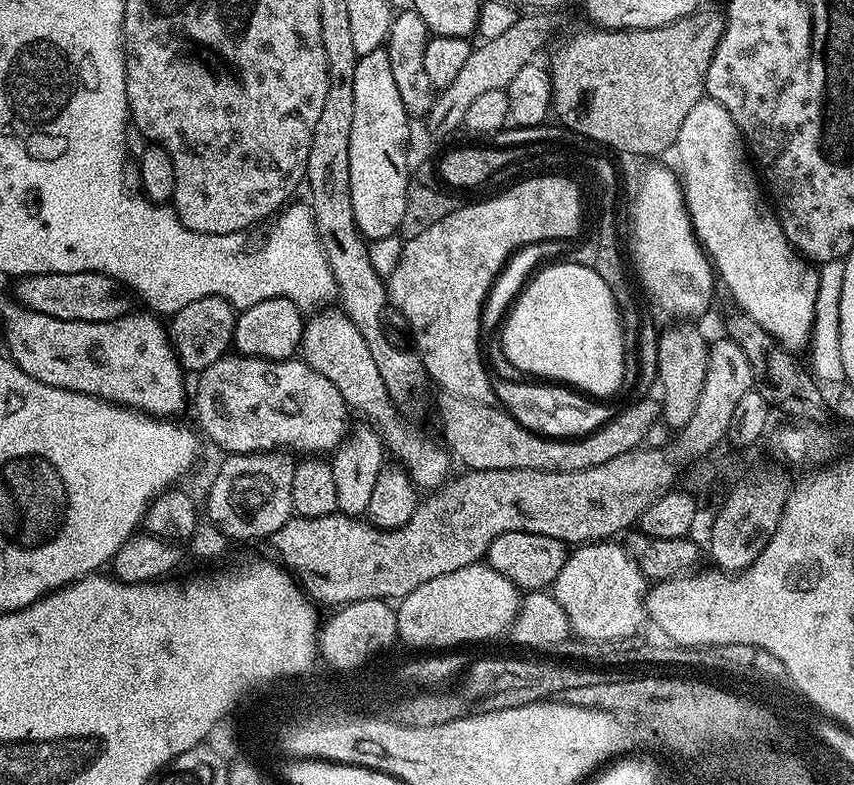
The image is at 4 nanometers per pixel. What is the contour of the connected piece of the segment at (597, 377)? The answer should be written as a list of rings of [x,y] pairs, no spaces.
[[[552,262],[541,267],[524,285],[523,291],[507,313],[502,324],[504,333],[500,332],[498,336],[504,344],[506,358],[510,358],[514,366],[518,366],[521,374],[529,377],[559,382],[593,398],[616,396],[620,391],[624,360],[620,309],[616,307],[609,287],[599,277],[595,268],[589,268],[581,262],[558,263],[560,262]]]

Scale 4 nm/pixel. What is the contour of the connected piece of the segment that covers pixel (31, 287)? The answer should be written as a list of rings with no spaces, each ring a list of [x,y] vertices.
[[[97,272],[78,274],[42,274],[21,277],[12,289],[13,297],[24,308],[50,318],[62,318],[66,322],[110,322],[119,316],[127,316],[129,289],[114,278]]]

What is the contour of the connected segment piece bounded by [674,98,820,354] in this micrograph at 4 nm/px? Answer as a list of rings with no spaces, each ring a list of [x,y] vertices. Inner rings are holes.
[[[707,98],[699,100],[694,110],[686,114],[682,130],[678,130],[675,152],[680,159],[678,172],[682,177],[688,215],[692,217],[692,229],[696,231],[697,240],[704,245],[719,279],[721,276],[722,284],[729,288],[731,299],[736,300],[735,307],[754,318],[754,322],[758,322],[758,326],[769,332],[788,352],[803,353],[812,338],[820,274],[786,238],[773,205],[762,191],[762,184],[754,171],[749,149],[745,145],[744,137],[740,135],[740,127],[736,125],[734,118],[730,118],[726,106]]]

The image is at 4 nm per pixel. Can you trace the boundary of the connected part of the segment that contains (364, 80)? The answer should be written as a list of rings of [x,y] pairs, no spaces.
[[[384,48],[363,53],[354,70],[354,123],[350,129],[350,197],[353,203],[354,222],[368,242],[387,236],[396,236],[406,211],[406,198],[410,185],[406,154],[408,144],[408,111],[402,106],[394,73],[390,70],[390,58]]]

